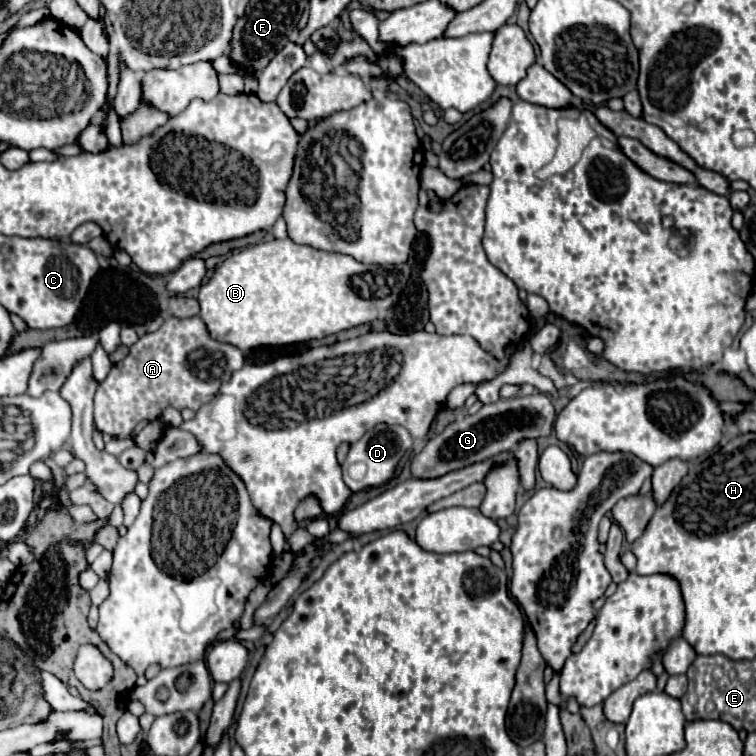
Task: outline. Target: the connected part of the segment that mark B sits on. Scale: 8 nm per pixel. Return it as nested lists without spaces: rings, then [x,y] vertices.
[[[272,239],[234,251],[214,269],[208,283],[198,291],[200,319],[206,323],[212,339],[218,339],[218,343],[230,343],[240,351],[250,351],[260,345],[292,345],[322,339],[378,319],[382,309],[388,309],[398,301],[408,279],[410,267],[406,263],[388,271],[376,265],[358,263],[350,255],[298,245],[292,239]]]

